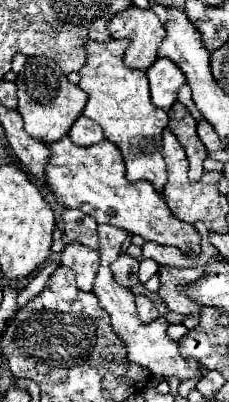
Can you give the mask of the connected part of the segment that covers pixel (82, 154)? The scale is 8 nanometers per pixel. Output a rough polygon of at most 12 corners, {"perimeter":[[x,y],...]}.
{"perimeter":[[100,140],[52,150],[46,182],[58,204],[144,240],[200,252],[150,182],[124,176]]}

